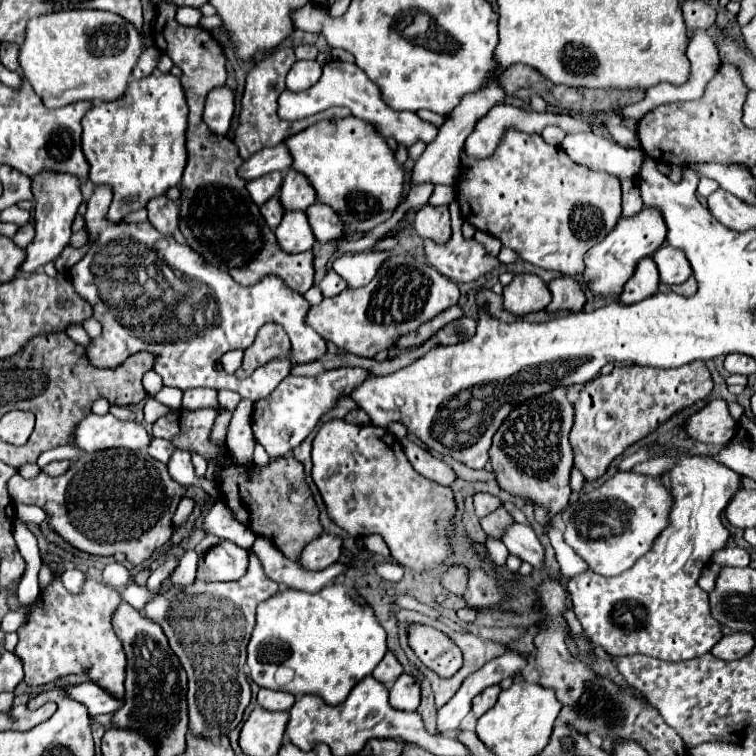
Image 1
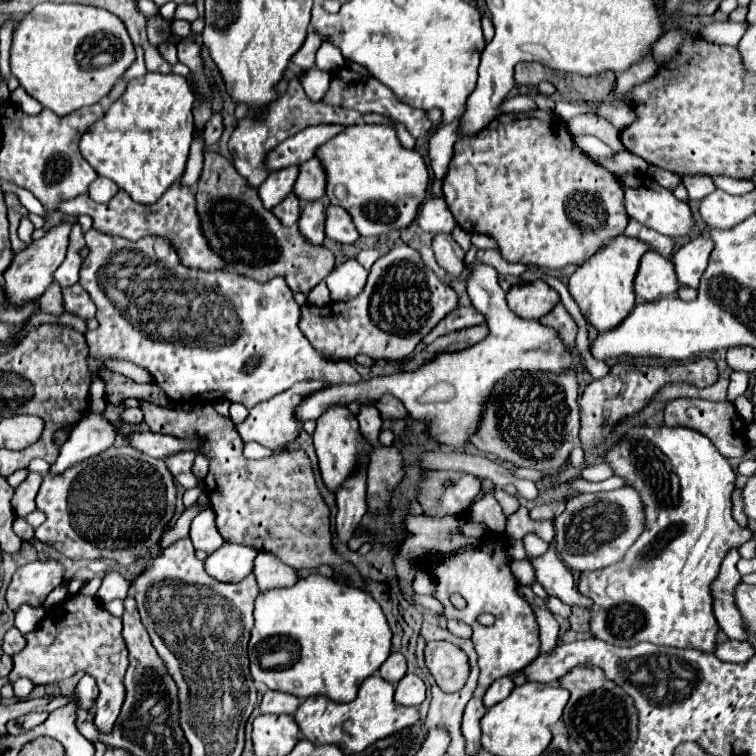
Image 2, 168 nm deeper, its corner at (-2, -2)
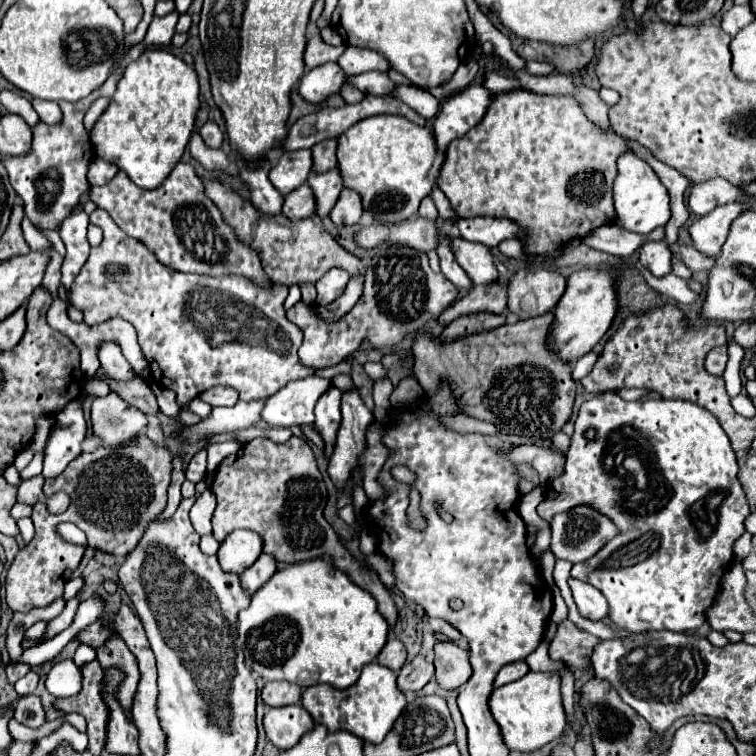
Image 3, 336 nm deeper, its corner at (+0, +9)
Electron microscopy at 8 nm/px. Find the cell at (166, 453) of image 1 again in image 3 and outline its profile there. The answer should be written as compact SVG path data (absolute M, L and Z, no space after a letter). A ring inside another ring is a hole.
M200 450L186 468L186 478L194 484L202 482L206 478L206 450Z

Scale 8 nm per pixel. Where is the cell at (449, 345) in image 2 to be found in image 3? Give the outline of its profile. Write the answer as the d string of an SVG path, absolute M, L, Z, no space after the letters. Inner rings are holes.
M490 312L460 316L446 326L446 330L442 332L442 340L454 340L454 336L464 336L470 332L484 332L490 328L498 328L504 322L506 322L504 314L490 314Z

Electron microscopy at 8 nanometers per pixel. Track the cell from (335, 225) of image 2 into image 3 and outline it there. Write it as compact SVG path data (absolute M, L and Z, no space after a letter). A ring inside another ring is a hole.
M344 188L336 206L330 212L330 218L338 228L354 226L354 224L358 224L362 212L364 212L362 210L362 198L358 196L358 192L354 192L350 188Z

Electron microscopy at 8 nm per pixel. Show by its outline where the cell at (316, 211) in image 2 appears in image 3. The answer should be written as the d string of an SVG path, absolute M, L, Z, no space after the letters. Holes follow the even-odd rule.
M334 168L334 170L328 170L328 172L312 172L308 176L308 184L310 188L314 190L314 196L316 196L316 204L318 204L318 218L324 218L330 214L332 206L336 204L344 184L342 184L342 176L340 176L340 170Z

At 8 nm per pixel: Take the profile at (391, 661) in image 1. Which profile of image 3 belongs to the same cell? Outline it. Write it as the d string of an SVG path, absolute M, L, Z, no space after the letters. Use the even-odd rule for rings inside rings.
M390 638L386 642L386 646L382 648L382 652L378 654L378 662L382 666L398 672L404 666L404 662L406 662L406 648L404 648L404 644L398 638Z

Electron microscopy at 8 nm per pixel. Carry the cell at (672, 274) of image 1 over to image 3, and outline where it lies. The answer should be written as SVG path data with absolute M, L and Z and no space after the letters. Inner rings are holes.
M728 202L724 206L714 208L710 214L700 218L698 222L694 222L690 226L690 236L692 236L694 248L706 256L718 256L722 250L722 244L728 238L730 224L746 210L750 210L748 204Z

